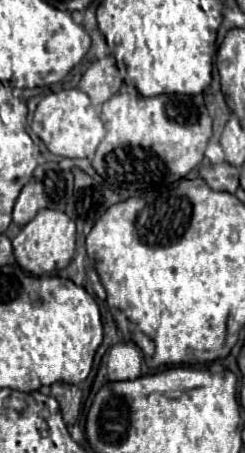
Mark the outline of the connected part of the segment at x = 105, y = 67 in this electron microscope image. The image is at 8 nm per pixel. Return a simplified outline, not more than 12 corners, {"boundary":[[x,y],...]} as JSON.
{"boundary":[[115,58],[87,68],[79,88],[91,102],[105,104],[123,78]]}

